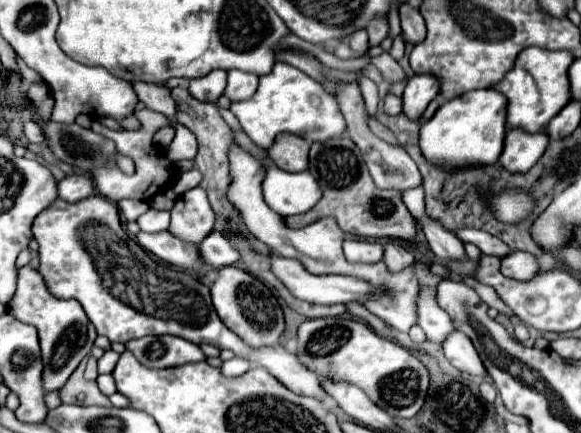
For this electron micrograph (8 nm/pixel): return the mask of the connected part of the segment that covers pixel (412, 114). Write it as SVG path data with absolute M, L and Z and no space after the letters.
M412 76L402 94L402 112L410 120L420 120L430 100L438 96L438 84L432 76Z

